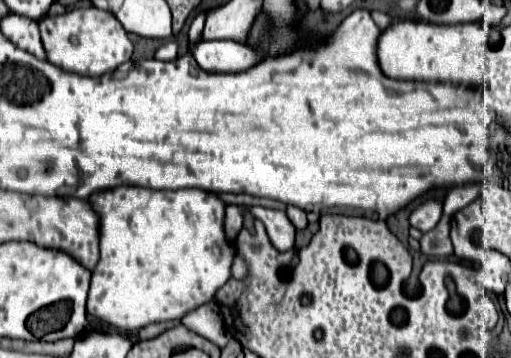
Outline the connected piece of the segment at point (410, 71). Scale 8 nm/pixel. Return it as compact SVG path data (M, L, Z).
M401 21L385 29L379 37L379 65L387 77L419 79L419 81L449 81L477 87L485 83L485 53L489 51L491 25L485 21L459 25L431 25Z

